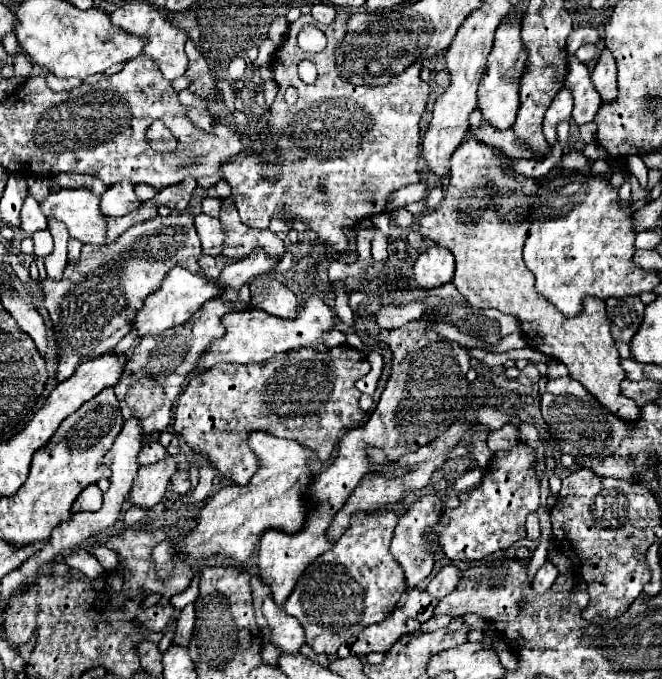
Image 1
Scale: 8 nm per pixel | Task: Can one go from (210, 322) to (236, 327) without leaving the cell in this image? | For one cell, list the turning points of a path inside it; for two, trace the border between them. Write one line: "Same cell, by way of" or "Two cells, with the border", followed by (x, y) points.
Two cells, with the border (196, 372), (201, 356), (210, 350), (214, 341), (225, 337), (226, 328), (222, 319), (231, 312), (254, 309)

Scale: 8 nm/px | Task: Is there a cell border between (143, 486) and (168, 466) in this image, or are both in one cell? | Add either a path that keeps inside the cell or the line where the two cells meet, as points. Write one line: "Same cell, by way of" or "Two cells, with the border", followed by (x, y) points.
Same cell, by way of (157, 473)

